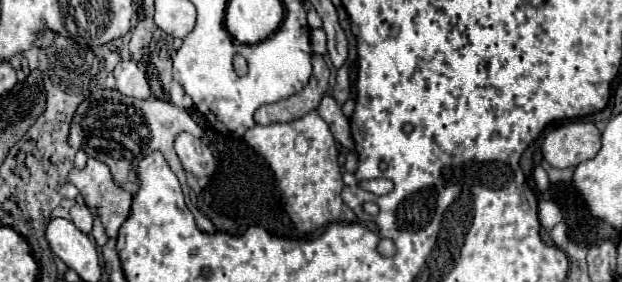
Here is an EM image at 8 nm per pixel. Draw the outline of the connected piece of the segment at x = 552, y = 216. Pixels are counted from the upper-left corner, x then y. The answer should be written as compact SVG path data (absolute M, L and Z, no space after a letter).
M541 200L539 202L539 222L541 222L541 226L551 230L562 219L562 211L553 200Z

